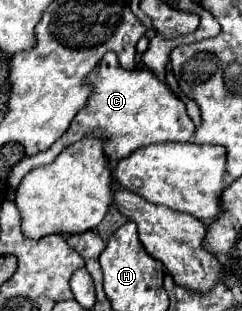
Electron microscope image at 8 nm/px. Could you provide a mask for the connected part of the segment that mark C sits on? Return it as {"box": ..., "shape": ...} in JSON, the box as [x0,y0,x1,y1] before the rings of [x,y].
{"box":[21,52,195,168],"shape":[[[107,52],[103,60],[97,64],[93,72],[89,72],[87,82],[91,84],[91,94],[87,98],[85,108],[81,108],[67,132],[47,150],[37,156],[25,156],[21,164],[31,164],[31,168],[51,164],[61,150],[83,140],[83,138],[101,138],[105,140],[103,152],[111,162],[129,156],[133,150],[157,142],[187,142],[195,126],[185,112],[185,102],[161,80],[153,76],[153,72],[145,68],[125,70],[119,66],[117,56]]]}

